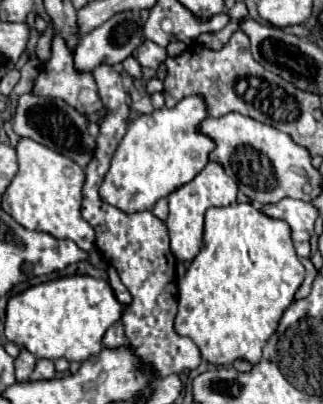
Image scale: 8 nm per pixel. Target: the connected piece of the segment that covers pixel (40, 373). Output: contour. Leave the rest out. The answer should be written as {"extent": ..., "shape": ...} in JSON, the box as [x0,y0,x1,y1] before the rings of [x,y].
{"extent":[29,359,55,381],"shape":[[[39,359],[35,371],[33,371],[33,375],[29,379],[39,381],[39,379],[53,379],[53,377],[55,377],[55,365],[53,365],[53,361]]]}

